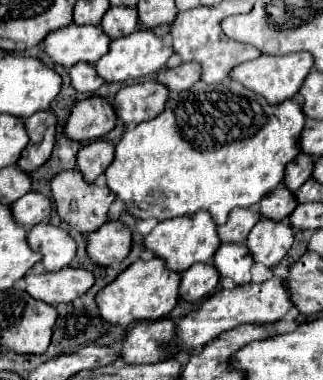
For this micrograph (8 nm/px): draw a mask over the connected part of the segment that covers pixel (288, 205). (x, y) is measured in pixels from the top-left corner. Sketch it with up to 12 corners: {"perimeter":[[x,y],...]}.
{"perimeter":[[279,185],[259,203],[263,217],[285,221],[297,207],[295,195]]}

